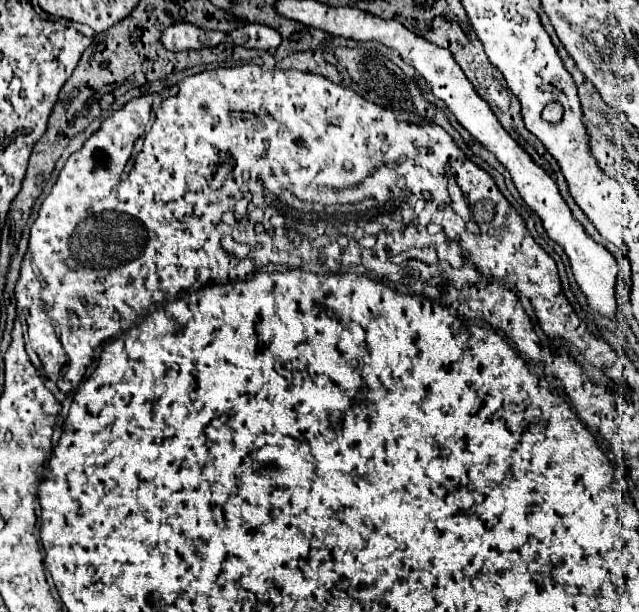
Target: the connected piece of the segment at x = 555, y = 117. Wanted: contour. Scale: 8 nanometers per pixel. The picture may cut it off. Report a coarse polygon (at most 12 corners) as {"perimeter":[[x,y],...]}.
{"perimeter":[[549,103],[543,109],[543,119],[559,123],[563,109],[557,103]]}

